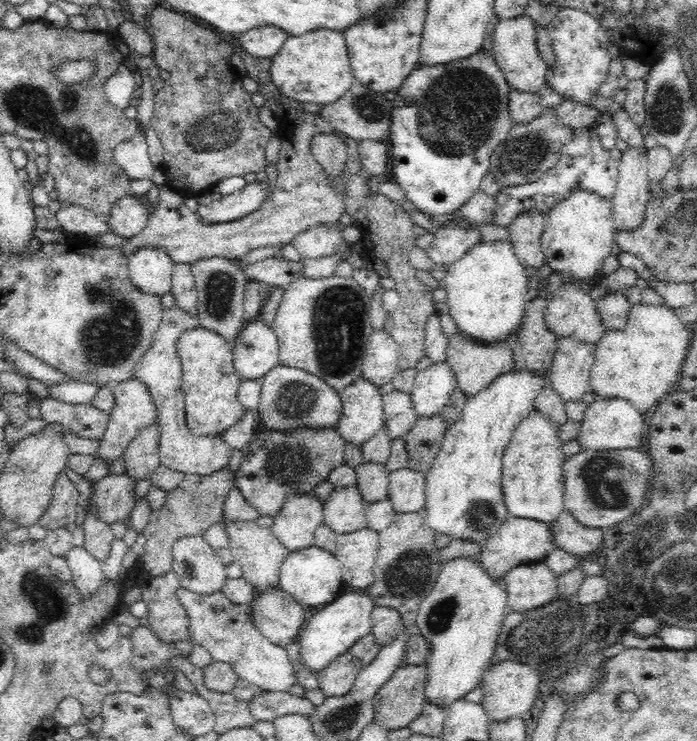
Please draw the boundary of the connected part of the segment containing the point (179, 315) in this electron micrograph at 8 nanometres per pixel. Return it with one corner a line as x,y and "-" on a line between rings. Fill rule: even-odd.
176,304
167,308
163,312
160,326
153,334
152,346
145,352
142,360
136,363
134,375
146,384
158,407
156,423
160,425
161,433
160,464
185,475
210,476
214,472
224,470
230,464
233,449
223,440
222,434
195,437
186,422
182,392
182,359
176,342
183,332
198,327
200,327
200,315
197,311
187,312

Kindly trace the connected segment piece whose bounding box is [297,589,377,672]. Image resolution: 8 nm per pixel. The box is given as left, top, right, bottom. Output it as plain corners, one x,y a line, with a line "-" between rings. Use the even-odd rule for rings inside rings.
352,589
340,594
332,602
325,604
316,614
308,617
306,624
301,628
297,641
300,642
301,657
304,664
312,671
320,672
340,654
349,651
360,638
367,636
372,630
371,614
377,604
366,592

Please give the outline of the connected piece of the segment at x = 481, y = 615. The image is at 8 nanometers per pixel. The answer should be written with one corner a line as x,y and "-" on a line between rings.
457,556
443,564
432,592
420,604
415,618
419,633
427,638
432,648
431,658
426,662
429,677
426,693
430,704
438,704
447,710
454,700
464,698
464,694
481,683
483,673
490,668
494,656
507,604
508,591
502,578
488,575
476,557

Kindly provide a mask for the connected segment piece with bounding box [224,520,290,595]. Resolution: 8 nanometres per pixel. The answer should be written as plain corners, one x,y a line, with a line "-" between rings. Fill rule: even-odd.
224,520
231,546
233,560
239,564
242,577
251,584
254,595
260,590
277,588
279,586
280,567
290,551
271,533
269,528
262,528
254,521

